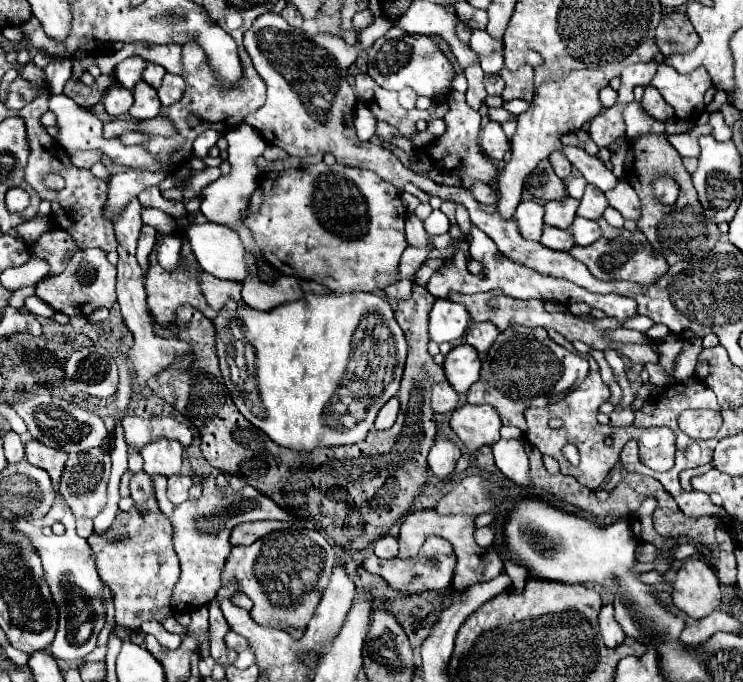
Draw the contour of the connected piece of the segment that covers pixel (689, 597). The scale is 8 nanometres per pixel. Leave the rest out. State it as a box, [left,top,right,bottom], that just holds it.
[672,559,720,619]

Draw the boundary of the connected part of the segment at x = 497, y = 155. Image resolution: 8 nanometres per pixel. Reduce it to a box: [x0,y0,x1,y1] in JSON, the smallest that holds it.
[480,121,510,161]

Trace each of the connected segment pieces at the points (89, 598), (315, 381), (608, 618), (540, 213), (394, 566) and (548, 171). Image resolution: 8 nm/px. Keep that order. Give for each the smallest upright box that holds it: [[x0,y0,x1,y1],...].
[[30,529,106,659],[220,293,408,451],[600,605,624,647],[514,201,544,241],[362,537,456,595],[524,161,566,201]]

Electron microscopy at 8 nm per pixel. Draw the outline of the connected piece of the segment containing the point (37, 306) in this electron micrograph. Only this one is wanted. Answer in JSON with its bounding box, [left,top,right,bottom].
[26,295,56,317]

